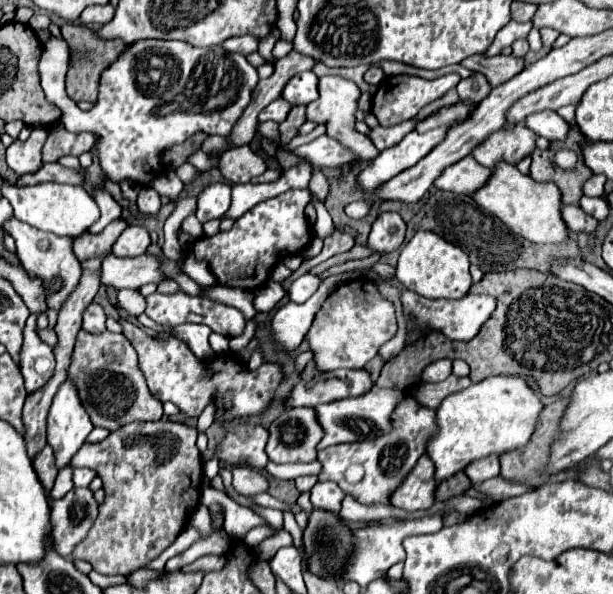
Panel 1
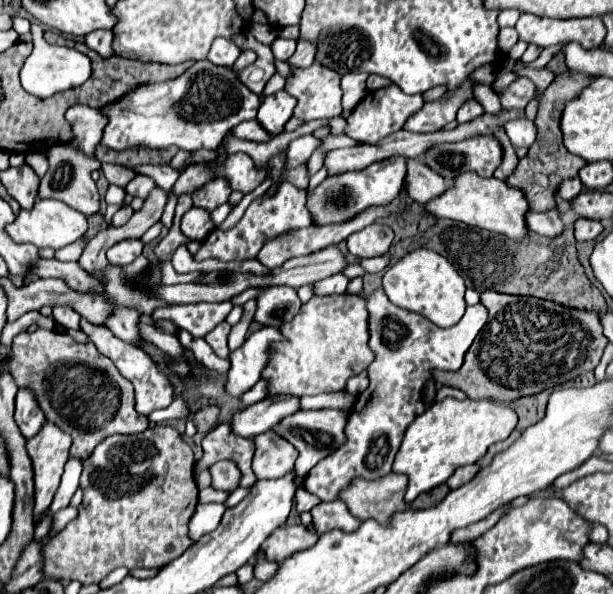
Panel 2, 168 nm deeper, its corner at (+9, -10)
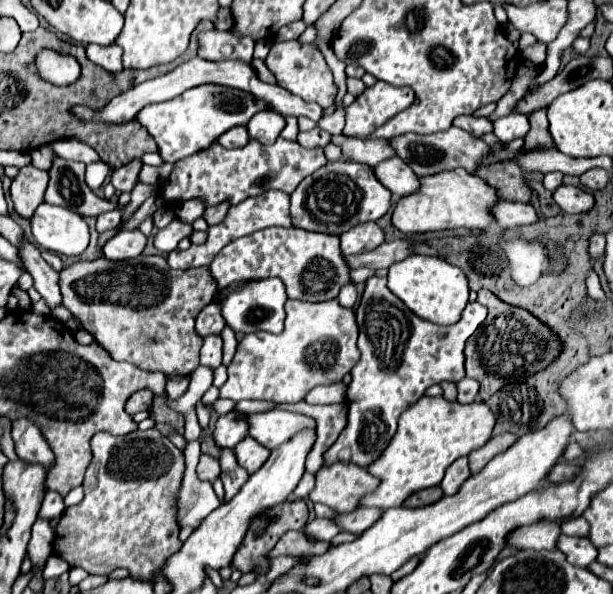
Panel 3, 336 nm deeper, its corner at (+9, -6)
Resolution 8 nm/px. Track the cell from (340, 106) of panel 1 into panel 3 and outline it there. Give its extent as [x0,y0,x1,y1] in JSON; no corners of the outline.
[265,40,337,108]

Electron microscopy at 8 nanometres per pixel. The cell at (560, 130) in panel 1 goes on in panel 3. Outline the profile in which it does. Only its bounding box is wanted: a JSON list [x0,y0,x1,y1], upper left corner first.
[493,112,529,144]

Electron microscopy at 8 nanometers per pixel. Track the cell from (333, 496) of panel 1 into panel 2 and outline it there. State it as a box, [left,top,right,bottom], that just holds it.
[311,500,359,534]

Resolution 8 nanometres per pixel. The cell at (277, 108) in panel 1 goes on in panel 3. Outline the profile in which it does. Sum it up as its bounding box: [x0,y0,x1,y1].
[217,126,249,148]

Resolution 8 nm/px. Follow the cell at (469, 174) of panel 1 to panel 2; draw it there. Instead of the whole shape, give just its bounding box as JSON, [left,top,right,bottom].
[405,160,453,204]

